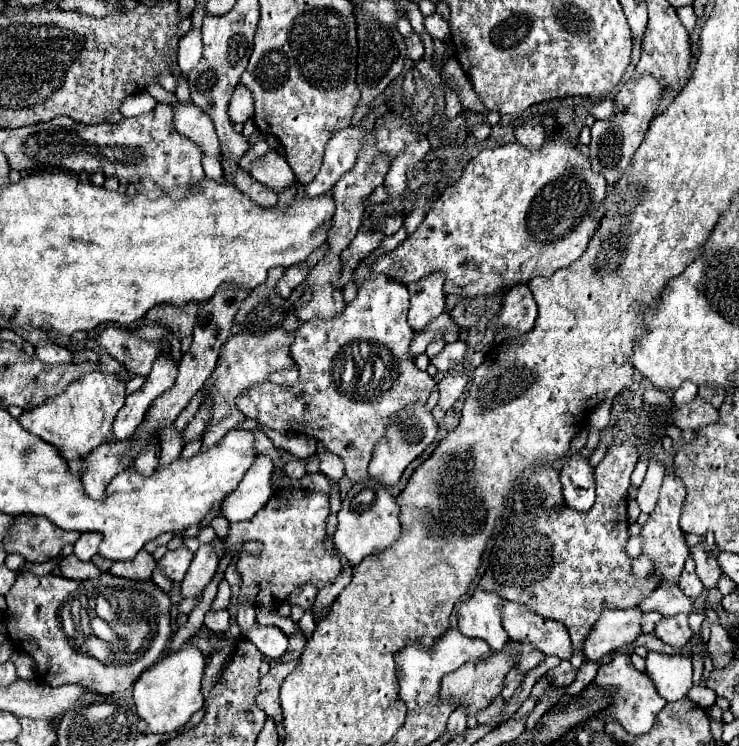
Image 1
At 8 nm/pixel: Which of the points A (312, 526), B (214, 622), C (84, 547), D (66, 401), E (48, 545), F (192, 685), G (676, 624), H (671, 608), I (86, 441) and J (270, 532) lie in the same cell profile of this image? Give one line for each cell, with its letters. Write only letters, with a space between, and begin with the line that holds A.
A J
B
C
D I
E
F
G
H

